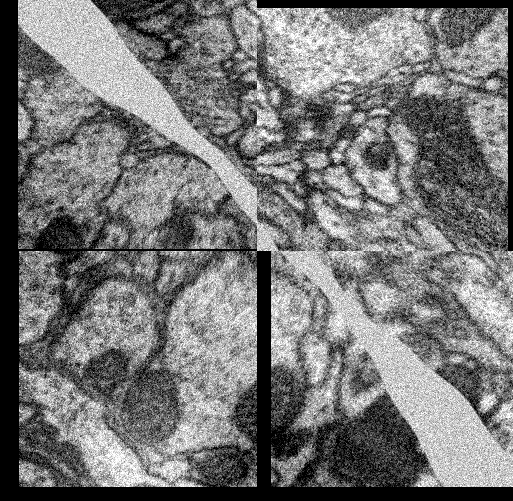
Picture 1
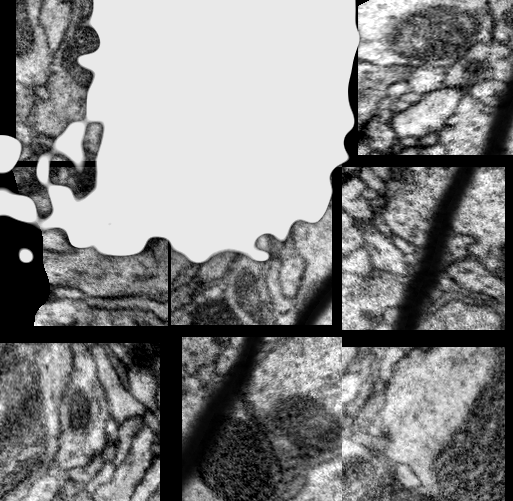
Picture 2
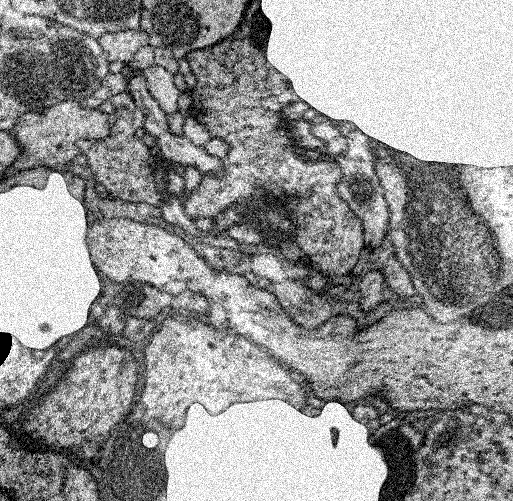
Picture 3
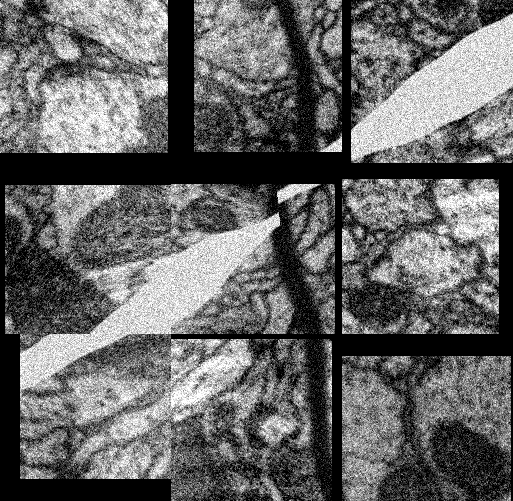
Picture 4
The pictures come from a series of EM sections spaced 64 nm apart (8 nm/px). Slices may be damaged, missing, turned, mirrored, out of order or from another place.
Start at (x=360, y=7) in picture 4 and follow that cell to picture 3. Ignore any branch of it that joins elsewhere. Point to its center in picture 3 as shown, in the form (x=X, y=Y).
(x=115, y=47)

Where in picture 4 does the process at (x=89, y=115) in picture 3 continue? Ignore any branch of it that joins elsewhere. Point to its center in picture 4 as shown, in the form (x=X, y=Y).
(x=511, y=125)

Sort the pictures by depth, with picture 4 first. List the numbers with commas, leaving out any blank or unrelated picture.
4, 2, 1, 3

